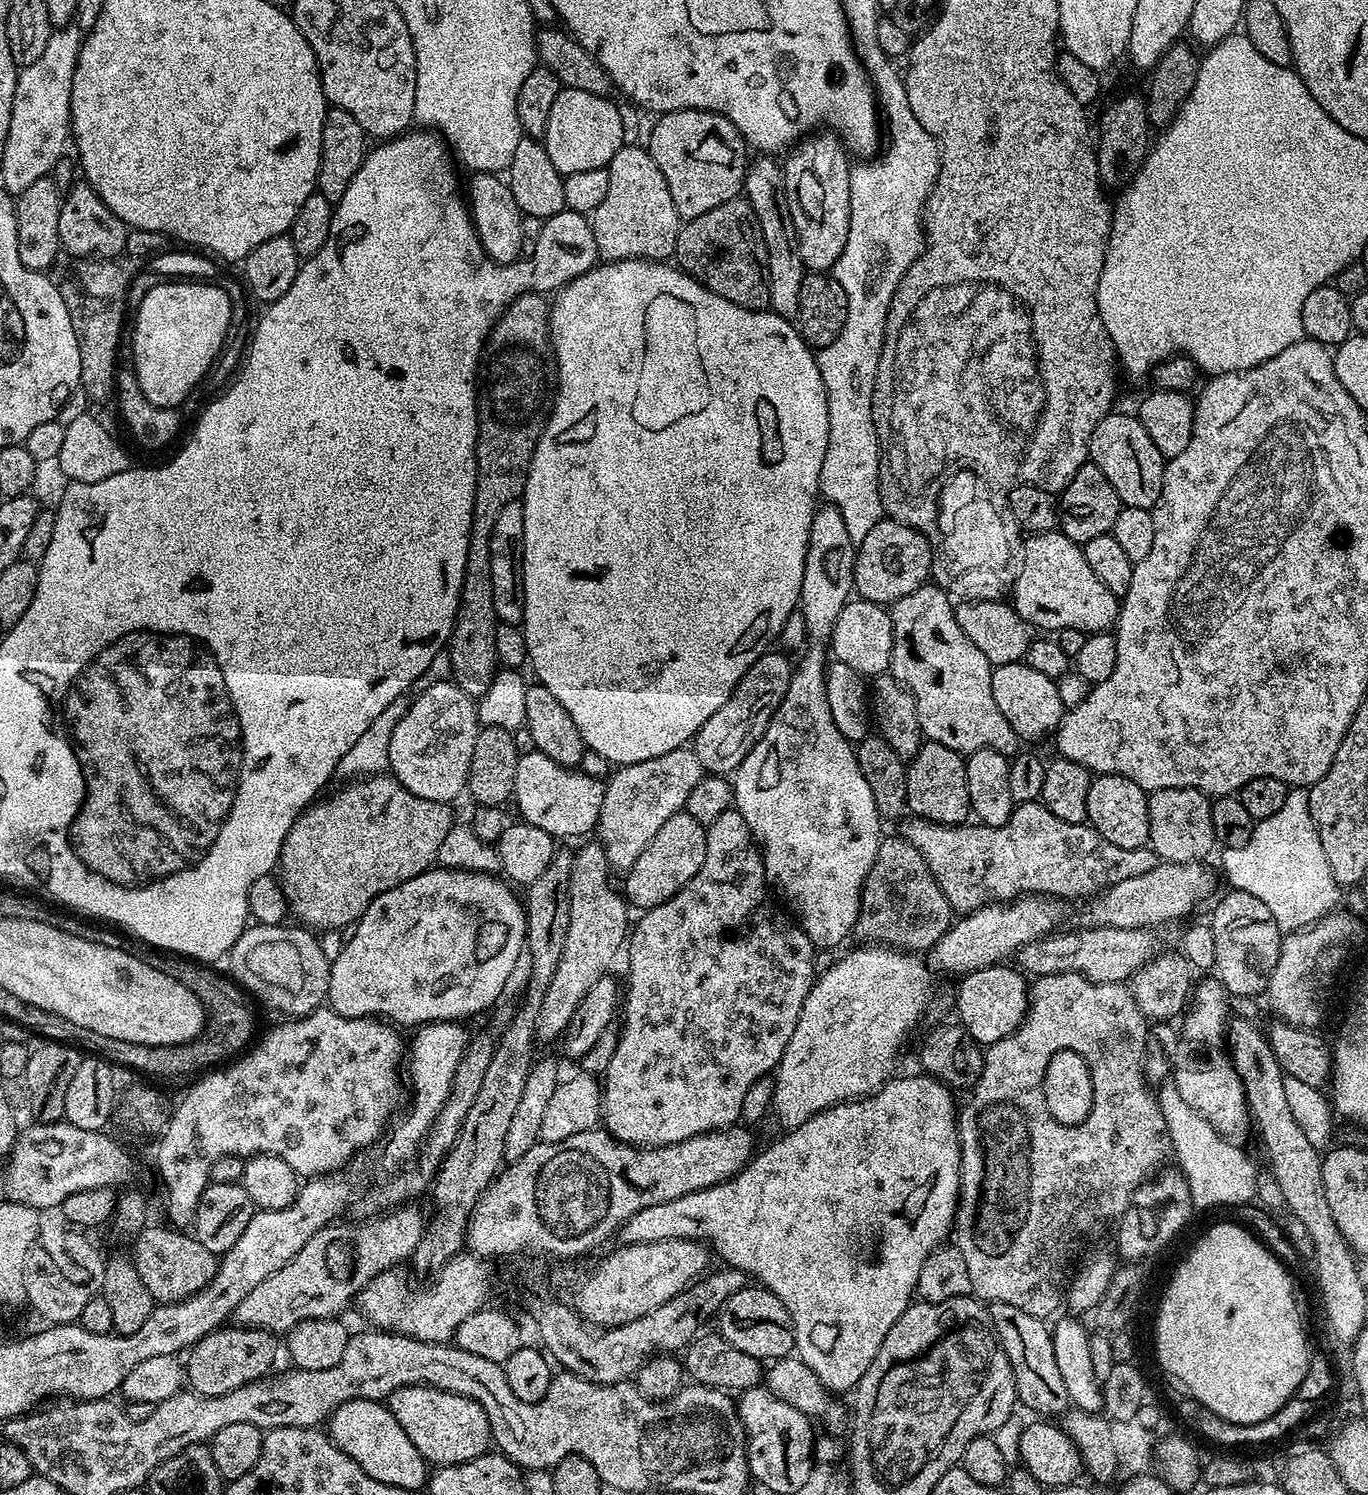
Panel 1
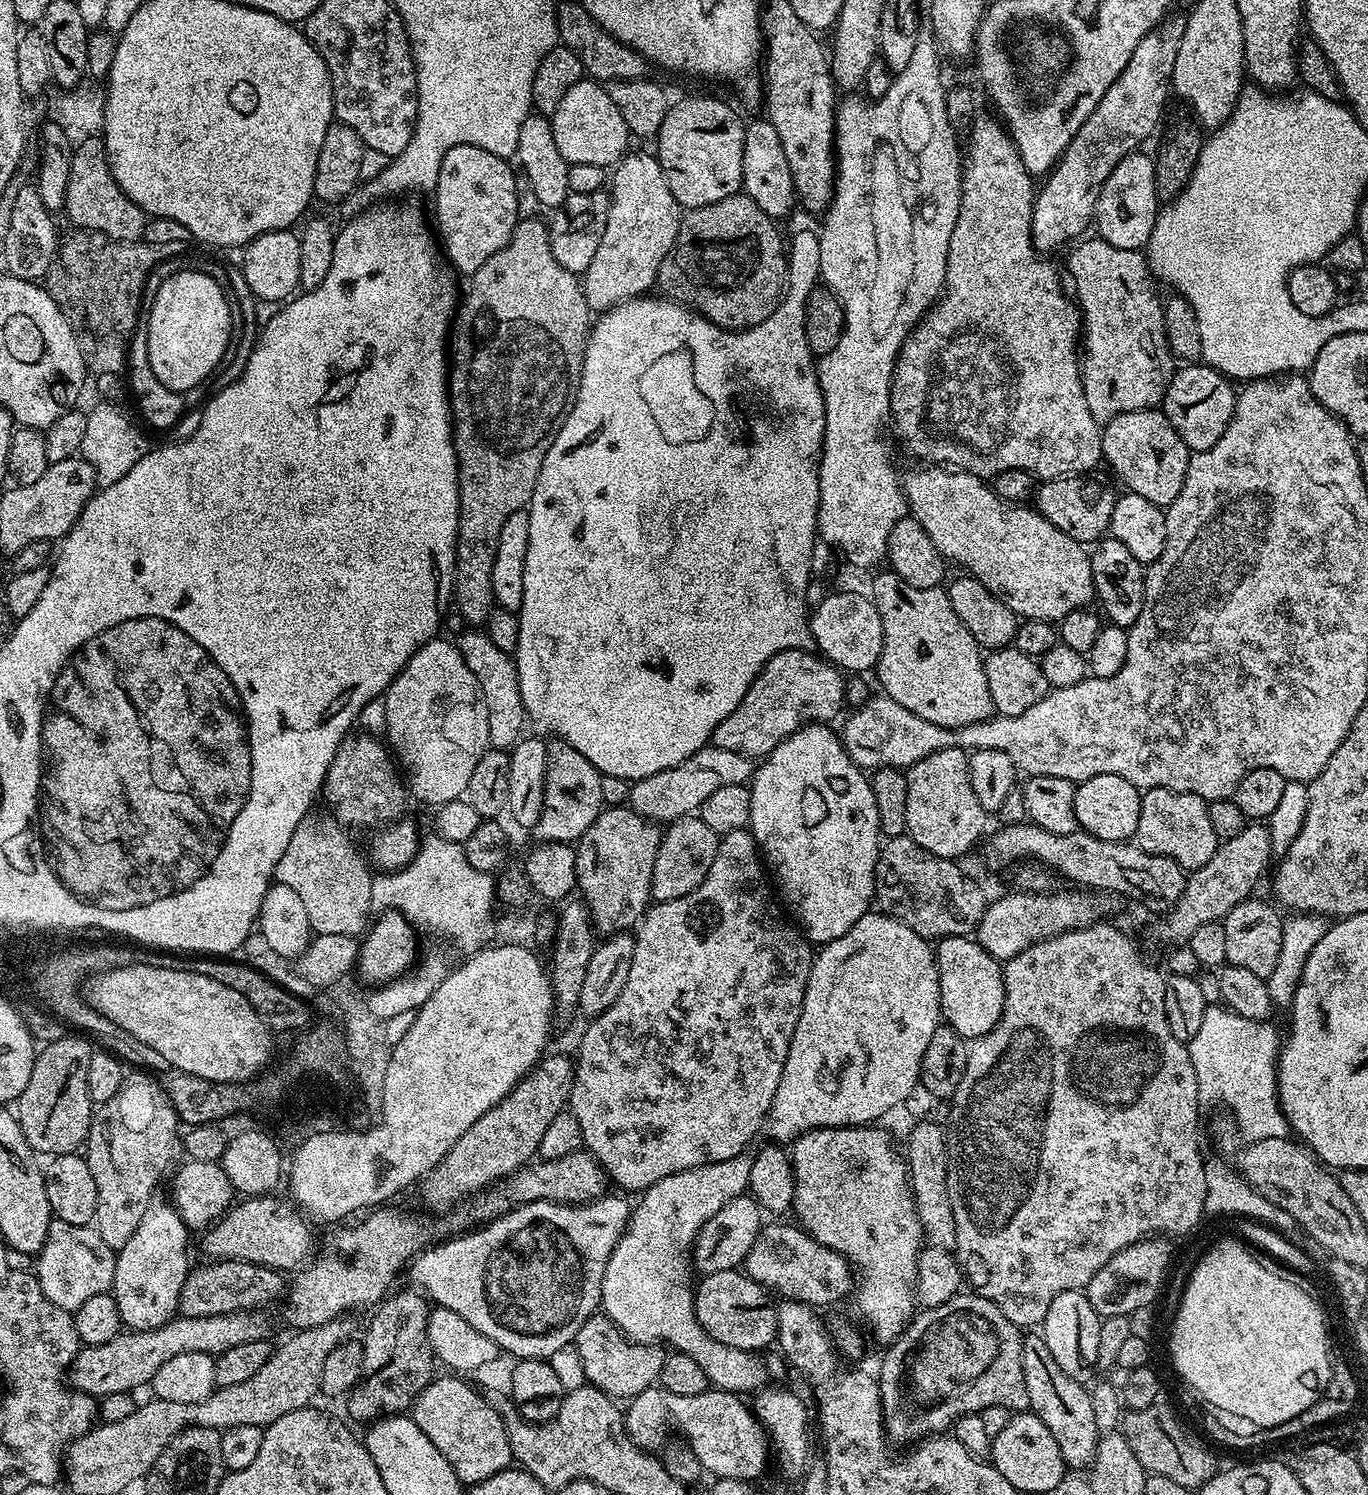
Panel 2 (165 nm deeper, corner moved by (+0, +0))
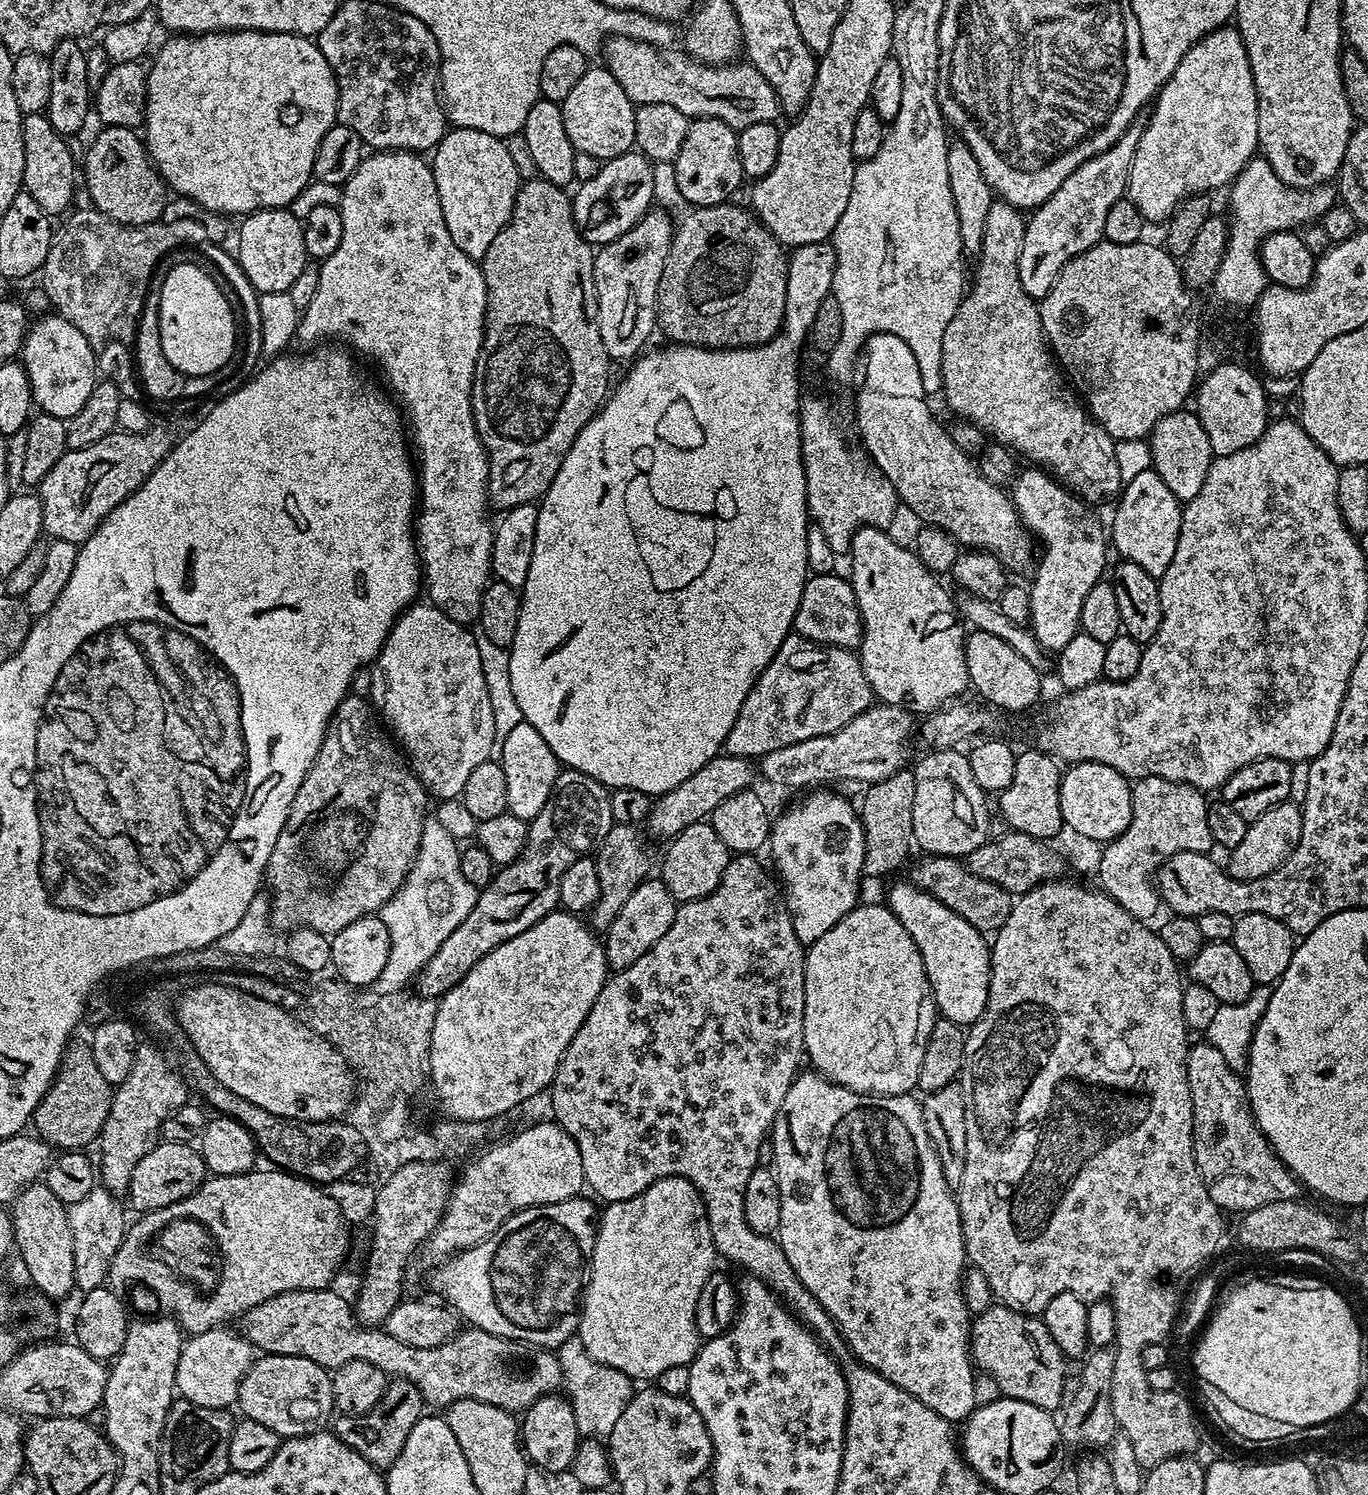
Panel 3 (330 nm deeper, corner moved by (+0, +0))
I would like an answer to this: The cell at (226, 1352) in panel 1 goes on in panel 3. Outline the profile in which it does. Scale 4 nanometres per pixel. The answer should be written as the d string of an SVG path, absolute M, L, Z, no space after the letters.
M260 1354L246 1370L238 1386L236 1404L245 1420L262 1422L282 1438L321 1431L334 1412L332 1372L301 1356Z

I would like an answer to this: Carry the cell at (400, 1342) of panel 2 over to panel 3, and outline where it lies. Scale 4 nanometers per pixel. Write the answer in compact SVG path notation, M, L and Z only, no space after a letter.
M396 1378L389 1383L380 1401L365 1416L337 1415L334 1431L339 1440L346 1442L350 1450L362 1454L366 1462L375 1468L387 1470L394 1458L402 1454L402 1446L406 1446L406 1437L410 1435L410 1430L414 1430L414 1422L418 1422L425 1412L426 1405L422 1394L418 1394L418 1386L409 1380Z

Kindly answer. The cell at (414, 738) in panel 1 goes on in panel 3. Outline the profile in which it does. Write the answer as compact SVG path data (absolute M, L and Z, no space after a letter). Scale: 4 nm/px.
M413 603L398 617L382 650L376 655L370 668L373 674L370 700L425 789L440 802L464 800L474 774L489 764L496 749L490 690L486 690L486 678L482 674L476 632L454 622L454 618L431 603L420 603Z

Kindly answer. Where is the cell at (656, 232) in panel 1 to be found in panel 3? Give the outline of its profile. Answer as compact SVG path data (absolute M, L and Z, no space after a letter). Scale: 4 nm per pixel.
M649 210L641 220L626 230L617 240L603 245L595 253L594 286L596 287L596 301L598 302L598 330L602 334L602 346L606 346L609 361L628 360L641 355L644 343L657 331L656 295L658 282L662 278L662 266L666 266L666 254L672 245L674 220L664 212Z

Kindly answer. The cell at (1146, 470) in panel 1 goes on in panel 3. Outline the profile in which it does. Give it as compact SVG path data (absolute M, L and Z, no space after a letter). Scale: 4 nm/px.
M1181 410L1174 414L1166 414L1166 418L1162 418L1152 431L1152 435L1147 437L1148 448L1152 452L1151 471L1158 474L1158 478L1162 478L1162 482L1166 482L1166 486L1170 486L1170 494L1174 494L1182 502L1190 501L1194 498L1194 494L1198 494L1198 490L1202 490L1202 482L1206 482L1206 474L1210 470L1214 453L1210 446L1210 438L1206 438L1206 430L1202 430L1202 422L1196 416L1195 411Z

